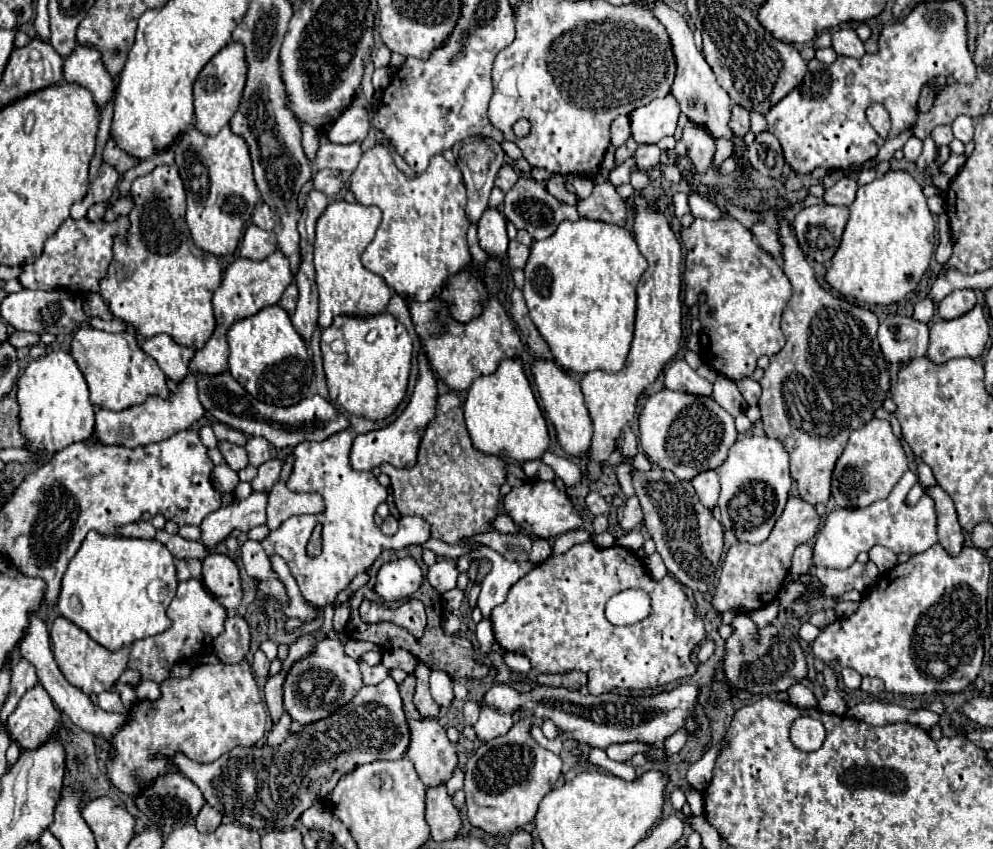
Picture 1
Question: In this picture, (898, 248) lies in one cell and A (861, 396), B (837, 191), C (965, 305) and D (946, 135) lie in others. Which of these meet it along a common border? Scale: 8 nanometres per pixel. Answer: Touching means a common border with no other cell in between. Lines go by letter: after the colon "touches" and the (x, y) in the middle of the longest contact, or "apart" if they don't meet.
A: touches (837, 294)
B: touches (855, 196)
C: apart
D: apart

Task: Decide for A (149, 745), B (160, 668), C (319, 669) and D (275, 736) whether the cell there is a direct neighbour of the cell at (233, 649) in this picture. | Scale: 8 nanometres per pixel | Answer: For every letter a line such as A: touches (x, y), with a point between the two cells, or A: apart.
A: touches (232, 663)
B: touches (218, 634)
C: apart
D: apart

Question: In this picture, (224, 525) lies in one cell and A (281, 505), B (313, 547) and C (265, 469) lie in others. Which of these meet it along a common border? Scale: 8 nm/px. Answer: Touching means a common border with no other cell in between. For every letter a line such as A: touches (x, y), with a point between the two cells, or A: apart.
A: touches (265, 508)
B: apart
C: touches (261, 491)

